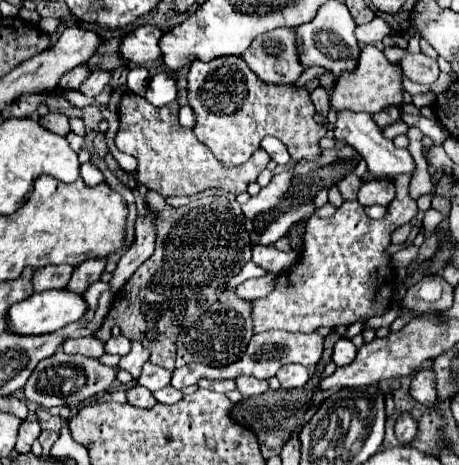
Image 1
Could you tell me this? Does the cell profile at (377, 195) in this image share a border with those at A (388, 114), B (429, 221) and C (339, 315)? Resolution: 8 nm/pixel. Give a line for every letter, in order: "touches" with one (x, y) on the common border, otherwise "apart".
A: apart
B: apart
C: touches (395, 193)

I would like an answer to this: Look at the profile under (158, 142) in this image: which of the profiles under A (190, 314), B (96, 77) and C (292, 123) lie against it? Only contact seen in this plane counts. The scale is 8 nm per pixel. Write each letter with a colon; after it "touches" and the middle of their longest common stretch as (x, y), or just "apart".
A: touches (157, 193)
B: apart
C: touches (216, 157)

